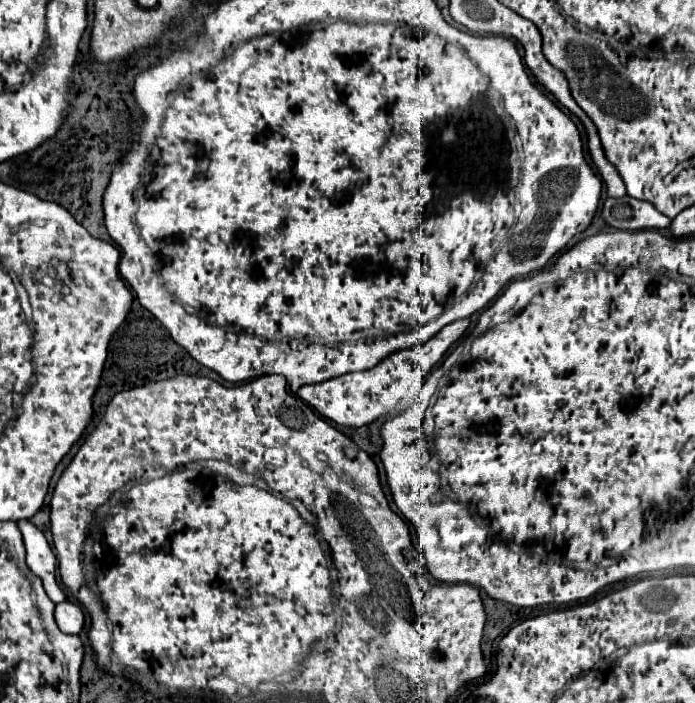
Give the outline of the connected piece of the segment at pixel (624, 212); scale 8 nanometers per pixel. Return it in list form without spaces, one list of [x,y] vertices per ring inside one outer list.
[[[608,197],[602,209],[602,217],[608,225],[622,231],[642,231],[642,229],[668,229],[670,219],[662,215],[652,203],[634,197],[612,199]]]

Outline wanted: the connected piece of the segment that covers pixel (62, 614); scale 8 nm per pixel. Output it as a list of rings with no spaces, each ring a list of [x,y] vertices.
[[[64,601],[56,605],[56,623],[64,633],[80,633],[84,627],[82,607],[72,601]]]

